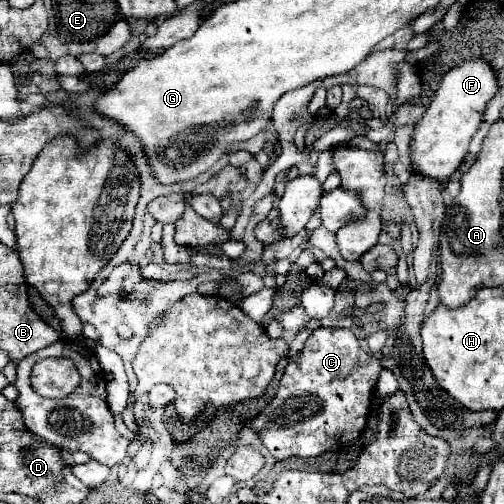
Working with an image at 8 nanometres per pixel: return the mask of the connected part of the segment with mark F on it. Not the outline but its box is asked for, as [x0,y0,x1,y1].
[411,59,499,181]

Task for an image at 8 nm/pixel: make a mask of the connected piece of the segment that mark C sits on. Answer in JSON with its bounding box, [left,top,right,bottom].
[243,327,383,459]

